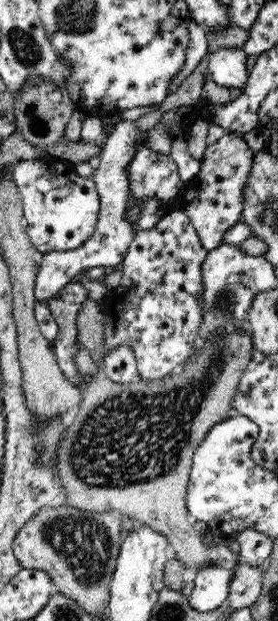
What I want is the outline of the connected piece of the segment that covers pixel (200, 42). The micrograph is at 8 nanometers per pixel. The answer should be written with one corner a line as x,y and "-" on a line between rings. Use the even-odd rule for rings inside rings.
191,19
187,26
189,32
189,43
186,51
186,60
181,73
171,81
169,85
169,94
176,91
180,84
193,73
193,70
197,67
197,64
207,55
208,52
208,41
206,38
207,30
203,28
203,25
195,22

